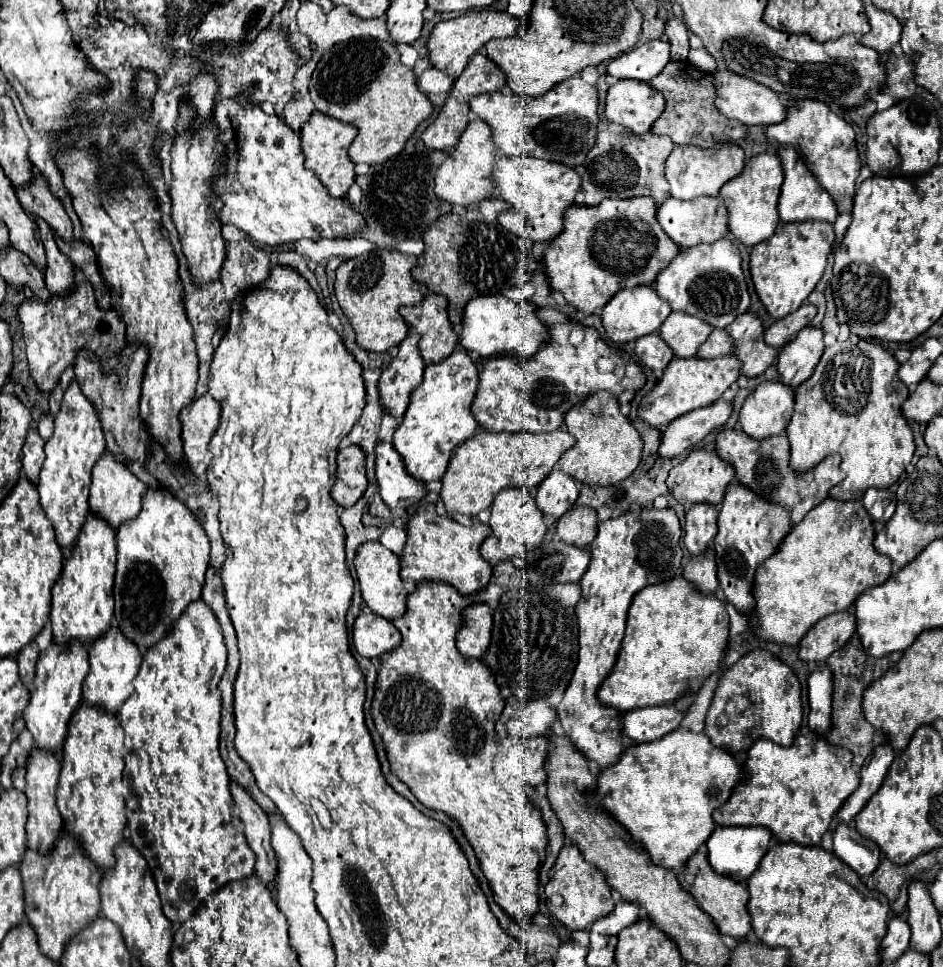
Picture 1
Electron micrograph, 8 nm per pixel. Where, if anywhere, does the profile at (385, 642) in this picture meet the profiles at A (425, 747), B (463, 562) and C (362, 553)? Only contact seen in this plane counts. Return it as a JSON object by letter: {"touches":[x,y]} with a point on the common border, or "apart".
{"A":{"touches":[400,635]},"B":"apart","C":{"touches":[381,616]}}

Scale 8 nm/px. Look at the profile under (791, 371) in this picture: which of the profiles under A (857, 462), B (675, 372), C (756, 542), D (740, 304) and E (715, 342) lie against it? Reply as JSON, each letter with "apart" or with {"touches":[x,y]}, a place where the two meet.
{"A":{"touches":[813,369]},"B":"apart","C":"apart","D":"apart","E":"apart"}

